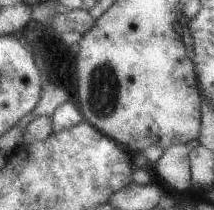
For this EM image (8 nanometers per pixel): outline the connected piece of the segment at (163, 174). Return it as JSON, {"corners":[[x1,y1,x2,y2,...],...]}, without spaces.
{"corners":[[170,145,154,164,164,185,169,185,176,191,188,191,192,185,191,165,188,159,190,145]]}

